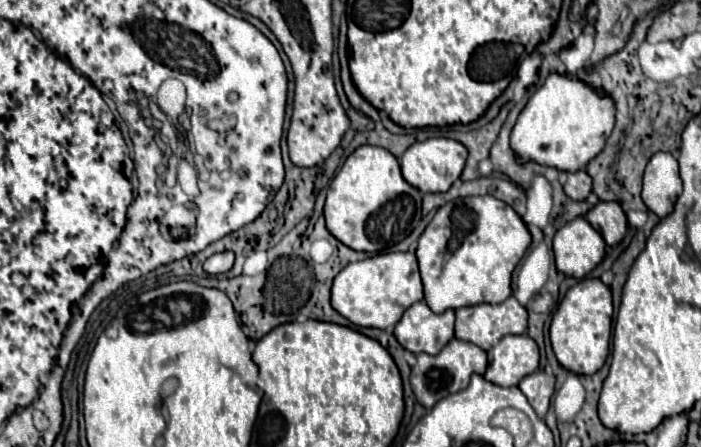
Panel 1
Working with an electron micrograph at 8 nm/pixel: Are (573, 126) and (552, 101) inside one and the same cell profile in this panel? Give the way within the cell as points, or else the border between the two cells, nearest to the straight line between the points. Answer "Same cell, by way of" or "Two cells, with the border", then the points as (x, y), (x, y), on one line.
Same cell, by way of (562, 113)

